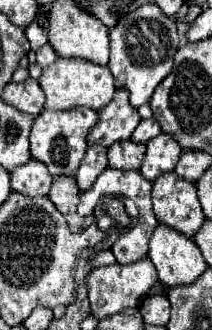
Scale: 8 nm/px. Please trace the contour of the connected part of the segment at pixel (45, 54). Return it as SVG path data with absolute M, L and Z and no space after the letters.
M45 44L45 46L41 46L41 48L37 50L37 64L39 64L41 68L49 66L49 62L55 62L55 58L57 58L57 54L55 54L53 46L49 46L49 44Z

